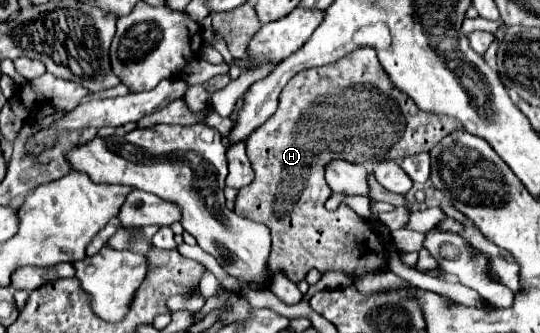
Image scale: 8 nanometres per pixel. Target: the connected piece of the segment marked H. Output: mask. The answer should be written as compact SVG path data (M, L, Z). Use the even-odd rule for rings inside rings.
M363 47L363 49L357 49L349 55L345 55L343 59L331 63L331 65L323 65L323 67L311 67L311 69L303 69L299 71L281 91L281 97L279 97L279 109L271 115L271 119L267 119L267 123L263 123L263 127L257 127L249 139L247 139L247 157L253 165L253 171L255 171L255 179L237 191L237 215L243 215L243 217L249 217L251 221L257 221L257 223L263 223L271 229L271 237L273 237L273 247L271 247L271 255L269 255L269 263L267 263L267 279L273 279L275 273L285 273L289 281L293 283L299 283L309 269L319 269L321 273L325 271L343 271L345 275L349 277L363 277L367 273L377 273L381 269L387 269L387 251L379 239L379 235L373 231L373 225L371 221L359 217L351 207L347 207L345 203L341 203L335 211L329 211L325 209L325 201L329 199L331 195L331 189L327 187L325 183L325 177L323 177L323 167L331 161L331 159L369 159L369 161L381 161L381 159L403 159L403 157L409 157L409 155L417 155L417 153L423 153L423 151L431 151L445 135L453 133L461 129L459 121L455 121L453 117L447 117L447 115L437 115L437 113L427 113L427 111L421 111L407 95L403 95L395 85L391 85L387 73L383 71L383 67L379 65L377 61L377 55L371 47Z

